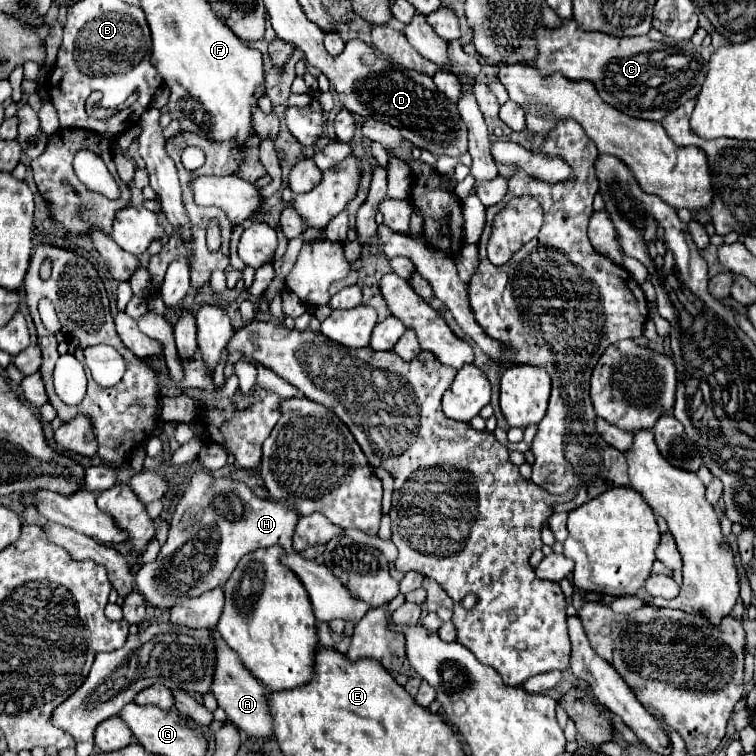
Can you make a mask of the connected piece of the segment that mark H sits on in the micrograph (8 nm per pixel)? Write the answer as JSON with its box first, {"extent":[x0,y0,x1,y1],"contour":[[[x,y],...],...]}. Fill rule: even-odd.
{"extent":[136,471,298,609],"contour":[[[196,471],[176,505],[166,545],[160,549],[154,563],[140,567],[136,585],[158,609],[170,609],[182,597],[200,597],[202,593],[224,585],[238,561],[256,549],[280,545],[286,553],[294,551],[292,535],[298,517],[298,511],[280,501],[254,495],[254,491],[240,481],[214,479],[204,471]],[[188,543],[192,543],[190,549],[182,551],[188,553],[188,559],[170,559]]]}

